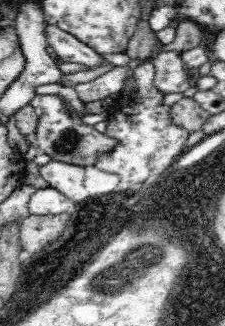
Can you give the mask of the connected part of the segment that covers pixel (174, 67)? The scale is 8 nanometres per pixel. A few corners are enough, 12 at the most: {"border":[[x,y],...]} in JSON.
{"border":[[178,51],[158,52],[151,59],[153,85],[162,93],[184,92],[193,75]]}

